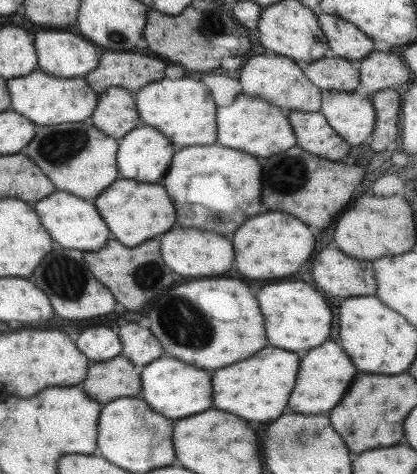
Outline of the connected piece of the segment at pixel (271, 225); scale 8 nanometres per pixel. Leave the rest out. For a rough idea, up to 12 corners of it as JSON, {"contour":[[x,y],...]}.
{"contour":[[282,212],[248,218],[232,236],[236,270],[282,278],[314,236]]}

